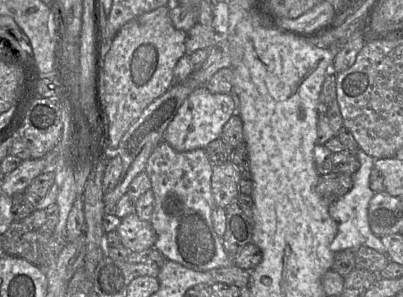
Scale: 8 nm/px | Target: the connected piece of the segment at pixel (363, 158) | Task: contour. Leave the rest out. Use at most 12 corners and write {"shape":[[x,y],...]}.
{"shape":[[361,149],[353,187],[329,206],[336,253],[367,246],[386,254],[371,231],[369,178],[375,159]]}

